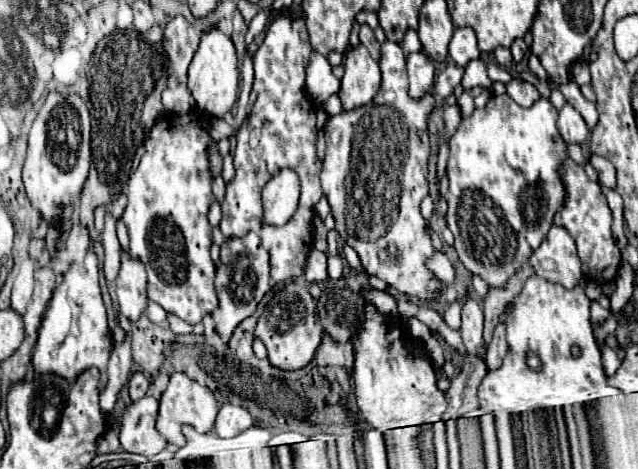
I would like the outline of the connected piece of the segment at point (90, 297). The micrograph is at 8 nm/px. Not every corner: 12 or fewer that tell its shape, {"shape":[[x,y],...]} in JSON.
{"shape":[[90,250],[38,330],[34,370],[74,380],[114,344]]}

